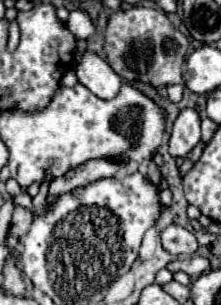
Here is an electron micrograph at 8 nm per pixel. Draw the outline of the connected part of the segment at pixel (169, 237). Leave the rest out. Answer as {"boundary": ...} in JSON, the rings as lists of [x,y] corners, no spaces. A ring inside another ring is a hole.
{"boundary":[[[168,225],[162,233],[160,233],[160,239],[162,239],[162,247],[176,255],[176,257],[182,257],[182,255],[192,255],[196,249],[198,249],[198,243],[196,243],[196,237],[180,227],[180,225]]]}

